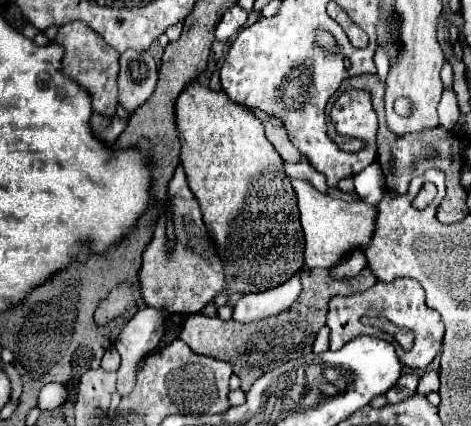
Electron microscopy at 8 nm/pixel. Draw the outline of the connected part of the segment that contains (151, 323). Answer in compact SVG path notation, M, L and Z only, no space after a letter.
M145 306L143 310L137 310L137 314L123 326L115 344L121 354L121 368L117 372L117 392L121 398L131 394L135 388L139 364L157 348L165 334L167 318L167 310Z

